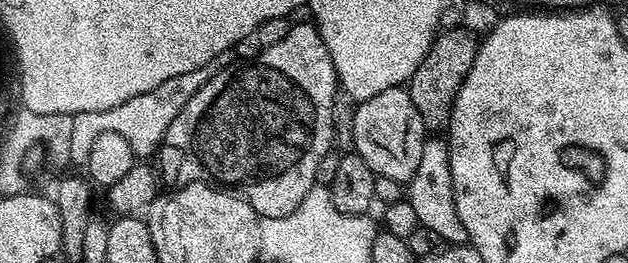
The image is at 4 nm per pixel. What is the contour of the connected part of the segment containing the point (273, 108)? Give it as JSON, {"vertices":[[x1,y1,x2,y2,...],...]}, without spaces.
{"vertices":[[311,23,309,25,292,24,288,28,285,39,281,39,281,43,273,43,272,46,264,49,263,52,252,57,246,63,236,63,228,67,228,69,222,69,217,75,213,75,213,79,209,79,209,83,205,83,205,87,201,87,201,91,197,91,197,95,193,95,193,99,189,99,189,103,185,103,181,115,177,115,177,119,173,119,169,131,165,131,165,139,159,144,157,172,162,184,167,187,178,187,199,182,218,183,220,186,230,187,242,194,263,219,268,219,268,217,276,217,276,219,288,217,290,213,297,211,301,199,305,199,305,195,309,195,311,188,316,185,317,163,321,163,321,155,325,155,333,148,335,139,333,107,340,89,333,59,330,58,329,51,326,50,318,28]]}

